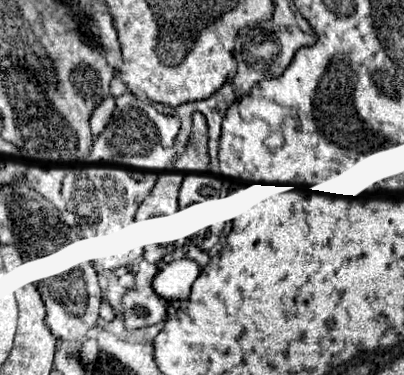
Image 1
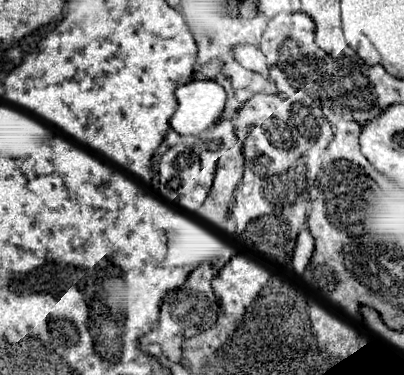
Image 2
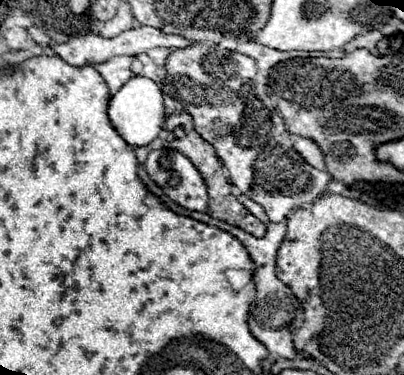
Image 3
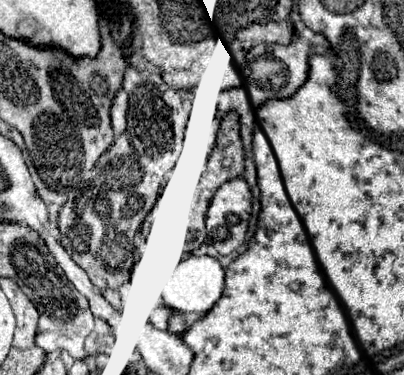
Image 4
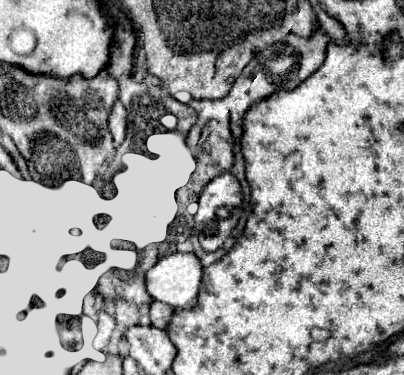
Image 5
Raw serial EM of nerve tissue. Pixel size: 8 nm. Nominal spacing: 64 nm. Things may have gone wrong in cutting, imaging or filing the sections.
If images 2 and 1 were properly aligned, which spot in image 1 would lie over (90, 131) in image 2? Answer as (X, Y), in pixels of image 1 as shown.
(281, 285)

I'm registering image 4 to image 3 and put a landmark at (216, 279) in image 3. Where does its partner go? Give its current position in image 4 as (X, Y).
(278, 137)

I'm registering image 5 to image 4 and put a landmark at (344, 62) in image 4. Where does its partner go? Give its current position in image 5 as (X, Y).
(351, 48)

